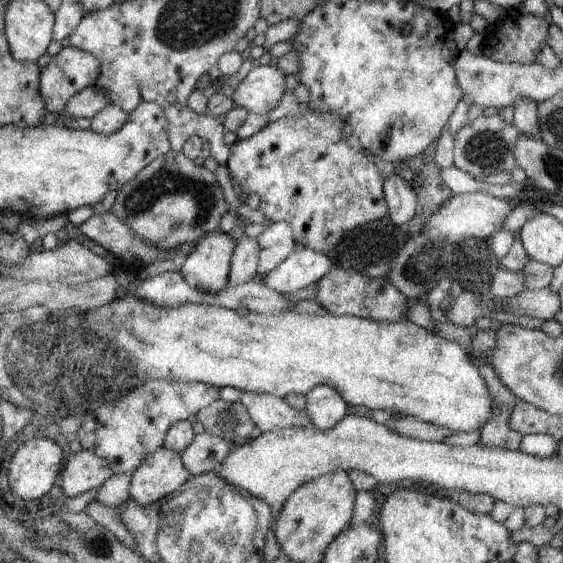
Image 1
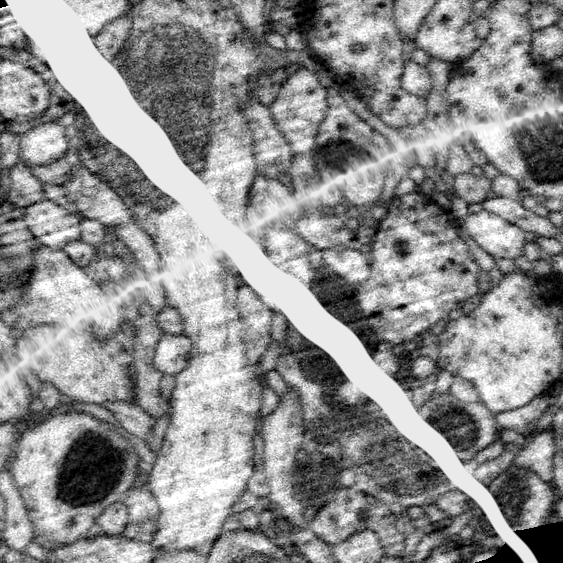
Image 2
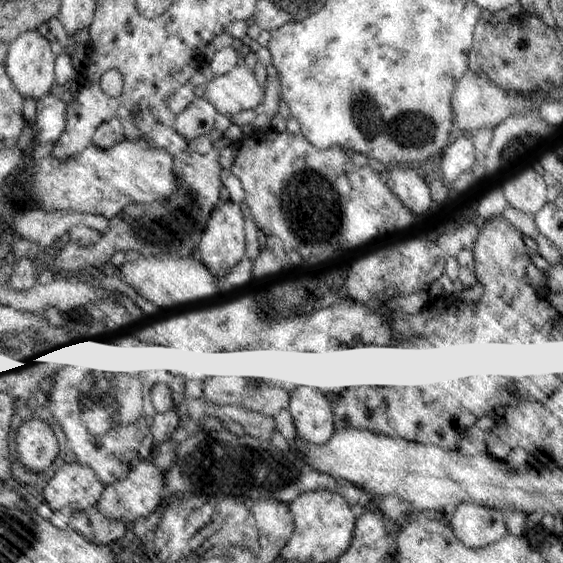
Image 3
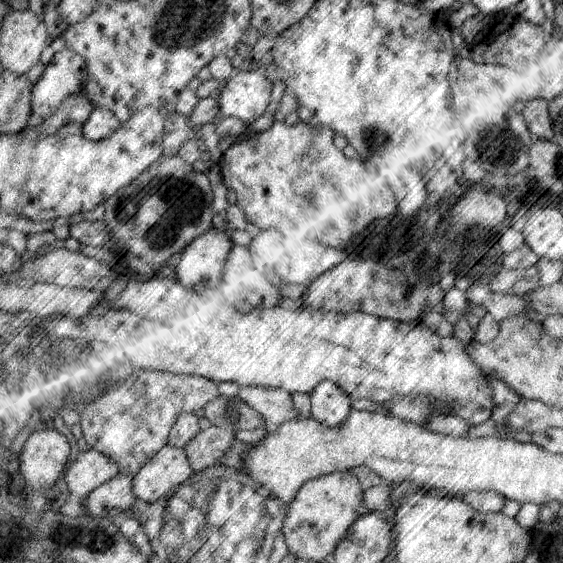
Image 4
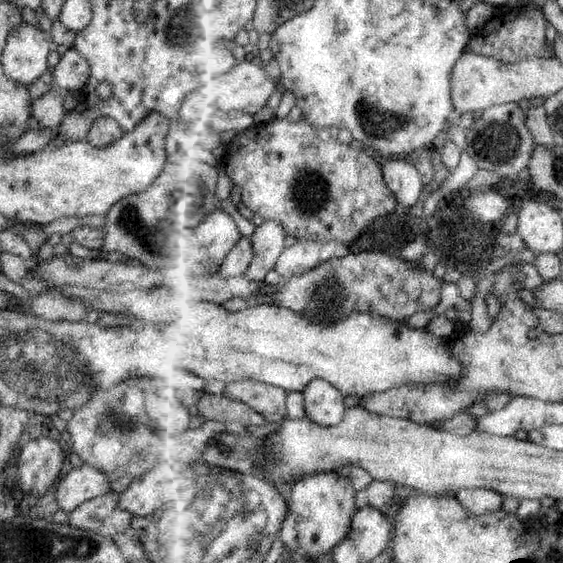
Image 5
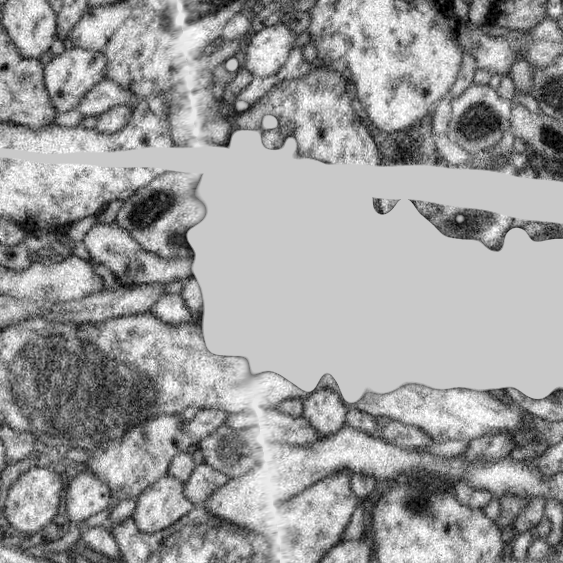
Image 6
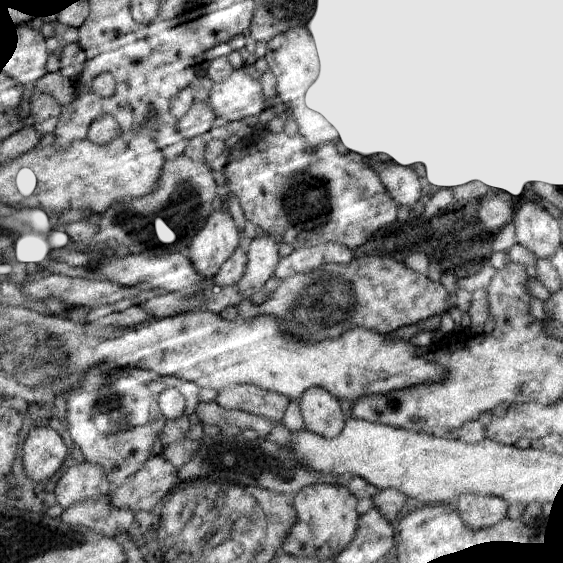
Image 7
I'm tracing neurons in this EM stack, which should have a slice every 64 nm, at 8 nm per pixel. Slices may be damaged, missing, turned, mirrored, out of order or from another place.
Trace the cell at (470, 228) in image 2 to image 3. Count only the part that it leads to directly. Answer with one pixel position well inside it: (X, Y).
(230, 94)

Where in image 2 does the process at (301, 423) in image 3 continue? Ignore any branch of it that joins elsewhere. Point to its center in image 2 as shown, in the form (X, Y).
(171, 353)

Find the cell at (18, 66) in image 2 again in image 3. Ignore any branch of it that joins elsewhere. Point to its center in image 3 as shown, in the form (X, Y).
(35, 445)

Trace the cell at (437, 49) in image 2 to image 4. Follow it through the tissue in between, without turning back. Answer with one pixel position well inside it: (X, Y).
(66, 73)

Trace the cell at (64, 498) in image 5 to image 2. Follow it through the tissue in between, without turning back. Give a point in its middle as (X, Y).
(45, 144)

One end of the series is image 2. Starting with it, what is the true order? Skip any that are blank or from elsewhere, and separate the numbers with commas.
2, 6, 1, 4, 5, 7, 3

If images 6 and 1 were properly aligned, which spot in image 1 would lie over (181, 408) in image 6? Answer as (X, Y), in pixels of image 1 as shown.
(181, 381)

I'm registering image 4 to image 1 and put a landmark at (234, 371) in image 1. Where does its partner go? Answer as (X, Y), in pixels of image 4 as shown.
(240, 367)

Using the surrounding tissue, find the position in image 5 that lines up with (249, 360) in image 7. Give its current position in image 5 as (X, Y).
(249, 353)

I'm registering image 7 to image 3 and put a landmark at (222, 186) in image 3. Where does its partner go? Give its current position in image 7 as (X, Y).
(214, 191)

